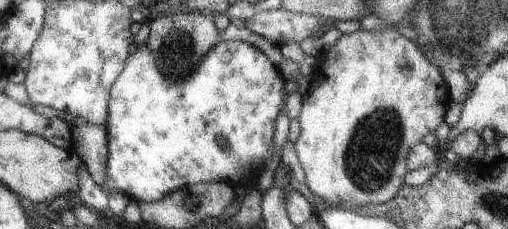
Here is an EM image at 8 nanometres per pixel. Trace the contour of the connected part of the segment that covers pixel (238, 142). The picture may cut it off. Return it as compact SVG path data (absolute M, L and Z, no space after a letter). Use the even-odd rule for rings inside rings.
M220 40L198 60L196 66L192 66L192 72L182 76L182 78L166 78L160 68L156 66L150 50L145 45L133 46L128 58L124 60L124 66L120 70L120 74L114 78L114 82L108 88L108 103L106 104L106 122L104 122L104 130L106 134L106 168L104 168L104 178L98 184L98 188L104 194L112 194L112 192L120 192L126 198L134 202L156 202L160 198L164 198L166 194L170 194L180 188L189 186L193 183L212 183L226 182L231 187L248 188L250 191L254 188L255 181L264 170L268 158L272 156L272 136L274 134L274 124L276 118L280 116L280 110L286 98L284 91L285 81L277 70L277 66L270 63L270 60L248 44L239 41ZM224 138L222 146L218 144L218 140Z

